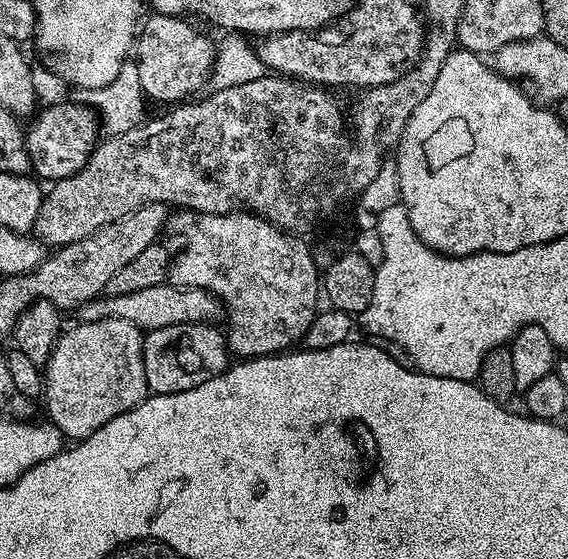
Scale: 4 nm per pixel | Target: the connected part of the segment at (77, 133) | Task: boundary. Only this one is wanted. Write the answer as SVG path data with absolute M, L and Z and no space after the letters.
M66 101L63 105L50 105L29 122L30 129L28 125L25 130L26 150L35 178L53 183L76 175L86 165L86 160L90 158L94 146L100 140L100 121L93 108L81 104L73 105L72 102Z

